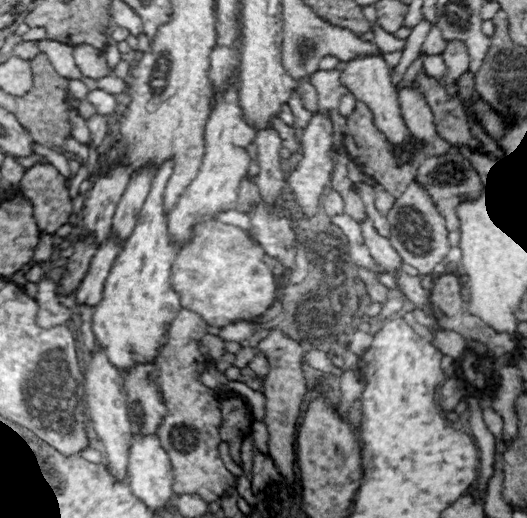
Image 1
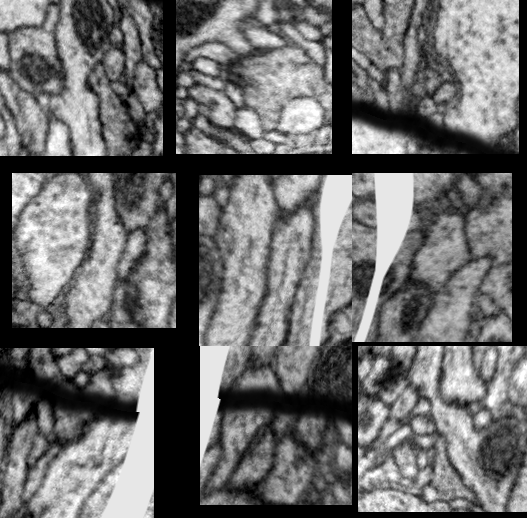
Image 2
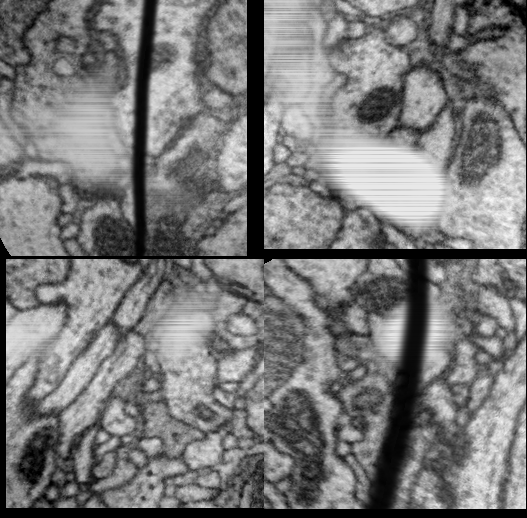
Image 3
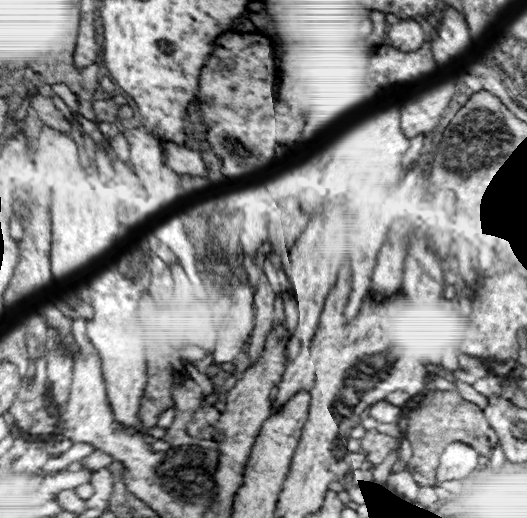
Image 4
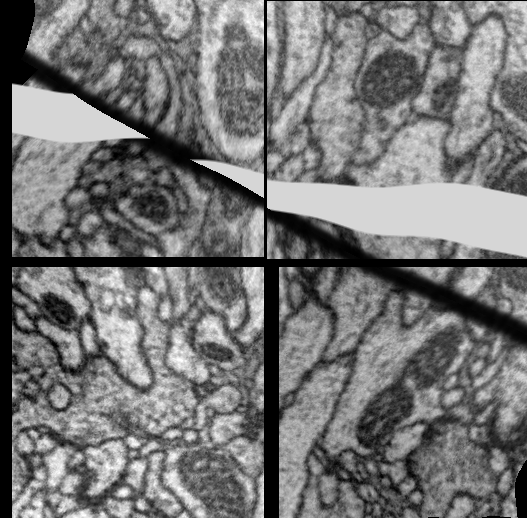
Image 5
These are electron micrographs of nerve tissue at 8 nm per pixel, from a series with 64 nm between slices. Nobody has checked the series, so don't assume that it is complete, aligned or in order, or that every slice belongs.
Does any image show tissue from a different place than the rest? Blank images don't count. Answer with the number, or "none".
none

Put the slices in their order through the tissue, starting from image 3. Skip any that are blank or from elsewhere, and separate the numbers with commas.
3, 1, 2, 4, 5

